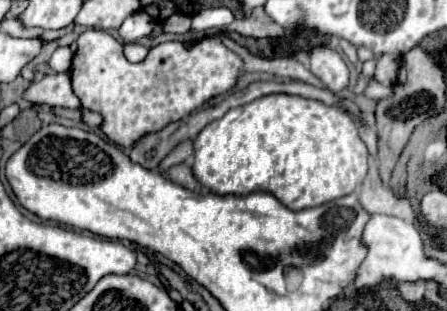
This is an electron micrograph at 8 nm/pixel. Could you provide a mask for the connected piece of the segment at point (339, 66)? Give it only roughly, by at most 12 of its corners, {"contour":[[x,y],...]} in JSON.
{"contour":[[327,45],[309,51],[309,69],[333,93],[349,83],[341,55]]}

